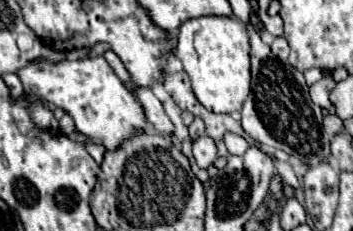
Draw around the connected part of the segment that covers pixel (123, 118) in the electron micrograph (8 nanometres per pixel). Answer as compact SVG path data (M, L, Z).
M103 57L61 61L55 65L37 61L19 69L17 75L23 81L27 93L33 93L47 103L65 109L73 117L77 131L87 135L91 141L105 145L105 149L115 149L119 141L131 137L133 131L139 131L147 125L141 103L123 85L123 81L115 75Z

